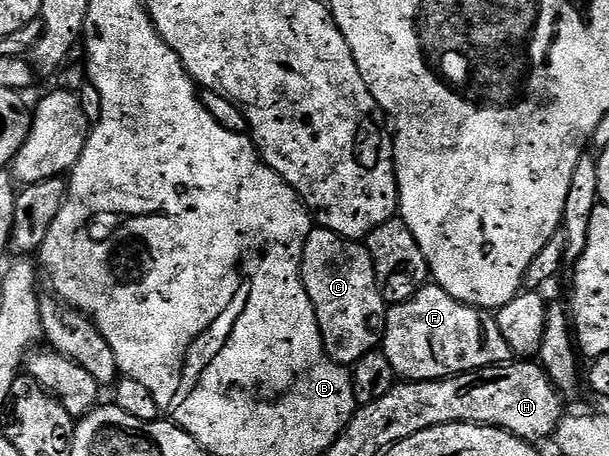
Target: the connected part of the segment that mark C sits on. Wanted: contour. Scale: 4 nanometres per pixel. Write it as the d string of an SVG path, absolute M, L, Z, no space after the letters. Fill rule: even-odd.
M314 228L307 236L307 244L303 248L301 279L307 288L307 296L311 296L311 304L319 320L321 339L332 362L346 368L352 367L354 362L367 356L367 352L376 350L382 345L385 337L387 303L381 295L369 249L364 244L352 238L339 236L330 230Z

